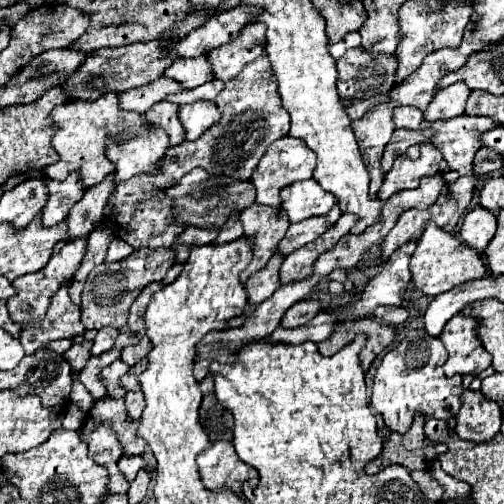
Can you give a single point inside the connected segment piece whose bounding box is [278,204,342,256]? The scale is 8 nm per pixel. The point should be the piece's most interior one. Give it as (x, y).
(300, 234)

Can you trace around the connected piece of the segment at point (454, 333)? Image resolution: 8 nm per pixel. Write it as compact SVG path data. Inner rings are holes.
M456 314L446 322L440 340L448 350L444 372L452 374L480 374L492 364L490 352L478 338L478 320L464 314Z

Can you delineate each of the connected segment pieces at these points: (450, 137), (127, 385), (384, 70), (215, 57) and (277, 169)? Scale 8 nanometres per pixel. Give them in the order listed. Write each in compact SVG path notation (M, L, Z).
M458 116L452 120L432 122L434 130L434 146L448 162L450 170L464 174L472 172L472 154L480 148L478 136L497 127L498 124L484 116Z
M146 360L138 362L128 374L125 374L120 378L120 384L126 391L135 392L140 390L140 386L138 386L138 374L140 374L144 368L146 368Z
M358 46L346 50L346 54L336 60L336 68L336 86L342 100L368 98L390 92L390 88L394 86L396 58L388 54L372 56L362 46Z
M254 22L254 26L246 26L238 38L210 50L206 58L210 58L214 78L226 82L226 74L240 74L248 62L256 60L264 52L264 44L266 26Z
M282 136L276 142L272 142L260 160L258 168L252 174L252 182L254 182L254 188L256 188L256 202L266 204L266 206L274 206L274 208L280 206L278 192L292 182L312 178L314 162L316 162L314 152L310 148L306 148L304 142L298 142L298 138Z

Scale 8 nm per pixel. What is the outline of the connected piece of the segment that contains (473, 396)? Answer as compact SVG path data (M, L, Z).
M464 390L462 392L462 408L456 416L456 434L462 440L472 442L488 442L494 434L500 432L502 414L496 402L486 400L482 392Z

